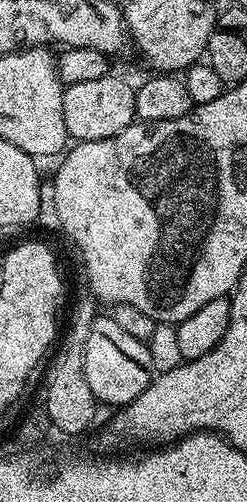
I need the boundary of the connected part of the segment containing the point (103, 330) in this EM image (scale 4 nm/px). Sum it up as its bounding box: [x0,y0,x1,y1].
[86,315,154,406]

